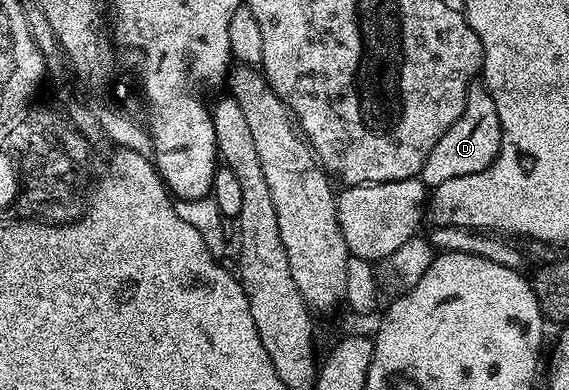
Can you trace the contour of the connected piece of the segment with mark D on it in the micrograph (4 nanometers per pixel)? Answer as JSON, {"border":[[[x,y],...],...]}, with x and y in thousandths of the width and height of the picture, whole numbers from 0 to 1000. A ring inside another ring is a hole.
{"border":[[[833,208],[826,213],[817,241],[814,290],[807,290],[800,321],[793,321],[793,331],[786,331],[786,341],[779,341],[772,362],[764,362],[764,382],[750,392],[750,413],[743,423],[736,456],[749,482],[759,485],[779,474],[779,464],[812,459],[828,444],[854,438],[882,387],[880,323],[870,259],[851,210]]]}

